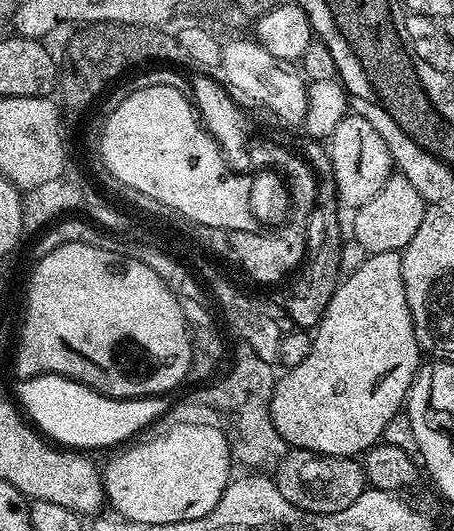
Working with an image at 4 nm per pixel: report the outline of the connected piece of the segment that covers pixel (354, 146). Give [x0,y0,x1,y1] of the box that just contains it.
[329,113,395,208]

